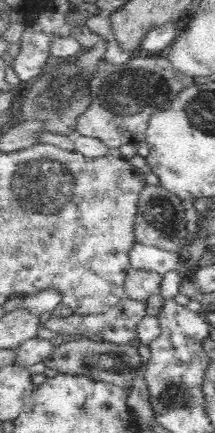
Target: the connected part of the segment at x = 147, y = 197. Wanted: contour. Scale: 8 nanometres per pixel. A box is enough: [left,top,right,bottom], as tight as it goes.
[134,182,190,254]

